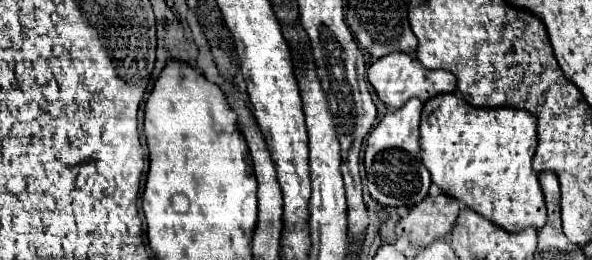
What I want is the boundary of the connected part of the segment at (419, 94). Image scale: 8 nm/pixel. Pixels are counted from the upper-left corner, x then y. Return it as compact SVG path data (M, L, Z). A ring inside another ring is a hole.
M389 53L389 55L377 59L375 63L371 63L367 77L369 77L369 83L373 85L377 97L387 107L393 107L393 109L403 107L403 103L409 101L411 97L427 101L427 99L431 99L431 97L435 97L439 93L453 93L457 89L455 75L451 75L449 71L439 69L437 77L427 77L427 75L431 75L431 71L427 71L413 55L407 55L407 53Z

